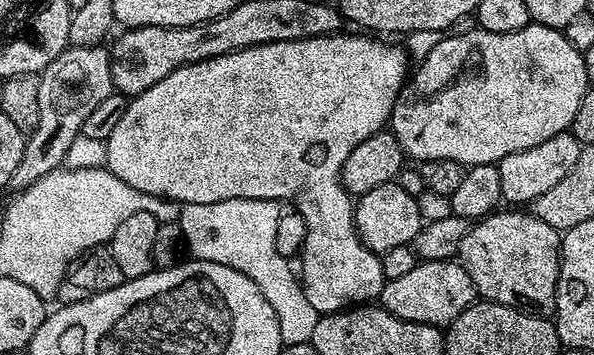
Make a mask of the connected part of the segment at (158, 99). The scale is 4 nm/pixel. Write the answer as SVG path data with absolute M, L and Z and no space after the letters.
M335 33L296 41L276 41L268 45L256 45L176 69L168 73L164 81L152 85L152 89L133 96L126 104L124 117L120 117L116 129L112 129L112 133L106 138L108 149L106 167L113 175L120 177L120 181L132 185L132 189L140 189L140 193L172 199L179 205L215 203L229 199L273 199L275 201L291 199L294 202L291 203L293 210L302 215L304 225L308 225L308 237L304 237L304 245L300 252L300 260L302 259L300 282L312 309L316 309L323 315L331 315L334 311L345 311L347 307L355 305L369 304L381 296L382 287L386 284L387 277L382 268L381 258L367 249L358 238L358 231L354 227L355 200L342 188L340 180L344 161L348 161L348 153L352 153L352 149L356 149L356 145L360 145L360 141L365 136L374 135L389 124L394 104L398 102L398 94L402 92L408 78L406 55L400 48L393 47L390 43L381 43L378 40L381 38L371 37L366 33L346 34Z

